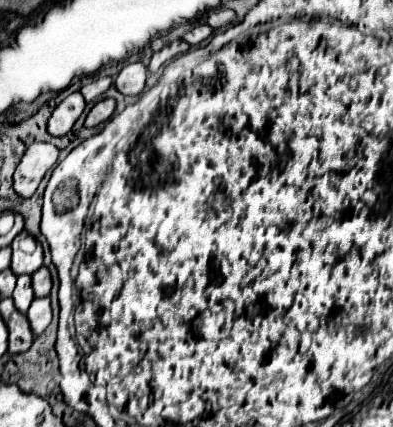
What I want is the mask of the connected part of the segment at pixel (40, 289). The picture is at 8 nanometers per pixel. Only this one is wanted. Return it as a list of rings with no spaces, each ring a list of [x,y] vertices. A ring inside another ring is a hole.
[[[41,267],[39,271],[33,273],[33,291],[35,291],[35,297],[47,297],[49,291],[51,291],[51,275],[49,275],[49,269],[47,267]]]

